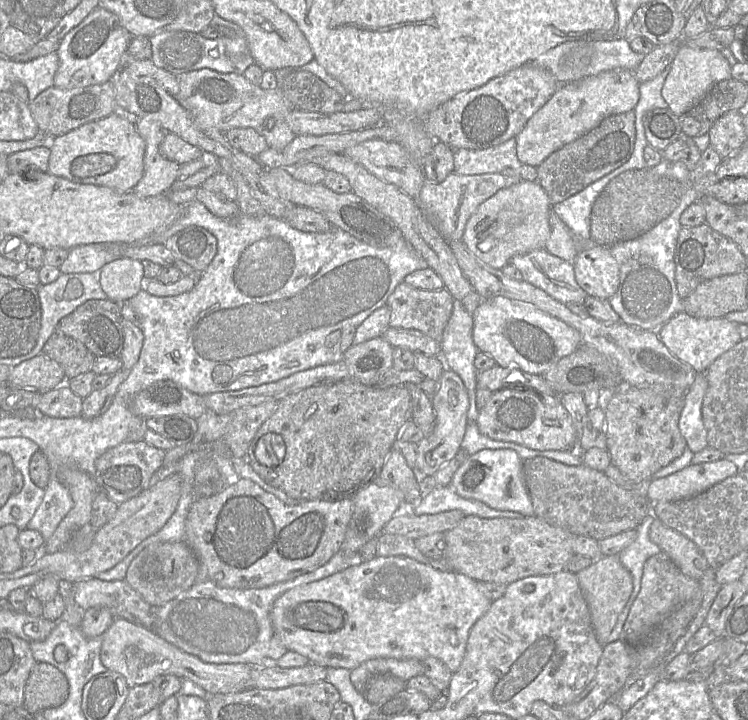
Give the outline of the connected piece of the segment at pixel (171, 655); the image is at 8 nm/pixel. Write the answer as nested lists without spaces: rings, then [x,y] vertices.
[[[115,618],[103,634],[100,659],[108,670],[121,674],[129,688],[151,683],[160,675],[173,674],[193,681],[211,695],[252,689],[250,680],[253,666],[245,663],[206,663],[165,641],[155,631],[121,618]]]

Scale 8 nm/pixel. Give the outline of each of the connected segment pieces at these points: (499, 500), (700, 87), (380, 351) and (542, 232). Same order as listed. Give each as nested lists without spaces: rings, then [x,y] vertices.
[[[483,449],[468,456],[454,473],[449,486],[459,496],[481,501],[493,509],[532,516],[534,510],[524,481],[522,462],[512,449]]]
[[[681,44],[662,88],[668,108],[675,115],[682,116],[697,105],[715,84],[732,78],[731,67],[719,50],[691,48]]]
[[[383,337],[352,345],[343,353],[343,361],[352,380],[376,385],[377,379],[393,367],[393,349]]]
[[[520,181],[478,206],[466,223],[462,241],[481,261],[501,270],[513,256],[545,247],[551,232],[551,208],[547,193],[537,181]]]

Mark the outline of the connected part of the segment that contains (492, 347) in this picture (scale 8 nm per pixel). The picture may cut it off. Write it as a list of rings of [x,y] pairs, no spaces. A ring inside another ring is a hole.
[[[501,296],[483,300],[475,309],[472,318],[473,341],[477,349],[491,356],[502,367],[517,367],[531,374],[542,375],[582,345],[580,333],[575,328],[523,301]]]

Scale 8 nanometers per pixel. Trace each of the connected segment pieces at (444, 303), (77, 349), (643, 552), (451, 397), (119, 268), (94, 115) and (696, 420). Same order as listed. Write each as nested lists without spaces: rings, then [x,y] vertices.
[[[401,282],[388,297],[385,305],[391,311],[389,327],[417,330],[441,343],[444,329],[452,313],[453,301],[453,297],[445,288],[429,291]]]
[[[58,330],[47,340],[42,353],[63,368],[66,381],[92,371],[96,357],[84,344]]]
[[[649,513],[635,528],[636,539],[618,554],[621,563],[631,573],[633,579],[633,591],[627,603],[633,603],[640,591],[645,561],[661,551],[649,538],[649,530],[654,518],[654,515]]]
[[[446,368],[439,380],[437,392],[431,397],[436,415],[432,433],[420,444],[420,452],[414,470],[421,477],[433,476],[443,465],[450,461],[461,449],[462,440],[468,424],[469,397],[467,389],[457,373]]]
[[[120,257],[105,264],[97,274],[108,299],[115,302],[127,301],[144,289],[144,269],[137,259]]]
[[[110,79],[102,84],[72,89],[60,89],[51,86],[31,101],[29,108],[40,133],[49,137],[63,135],[88,122],[96,121],[118,112],[115,90]]]
[[[705,372],[697,373],[685,395],[685,405],[679,418],[679,429],[687,447],[695,454],[708,446],[707,431],[702,420],[702,403],[708,382]]]

